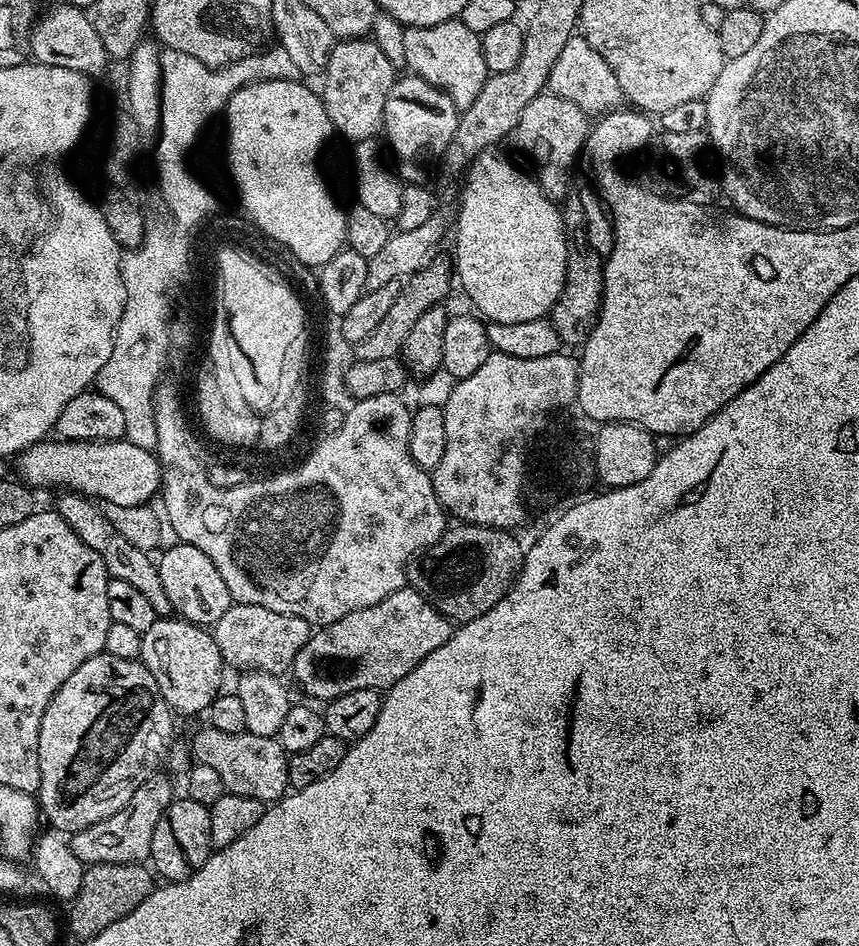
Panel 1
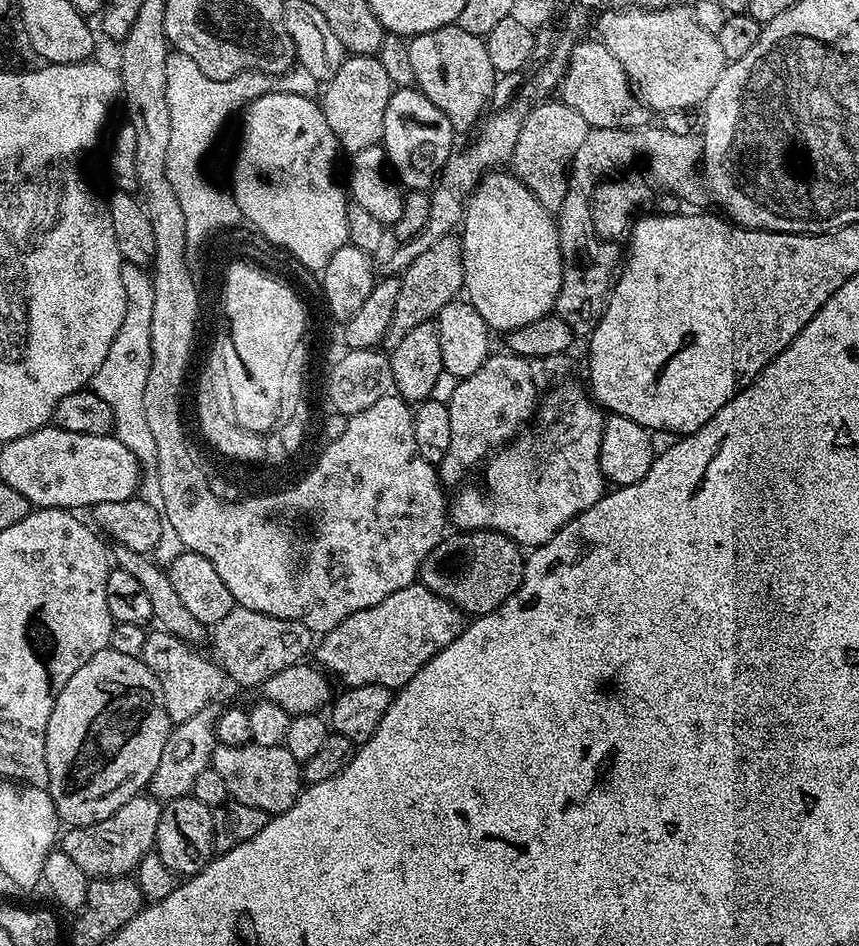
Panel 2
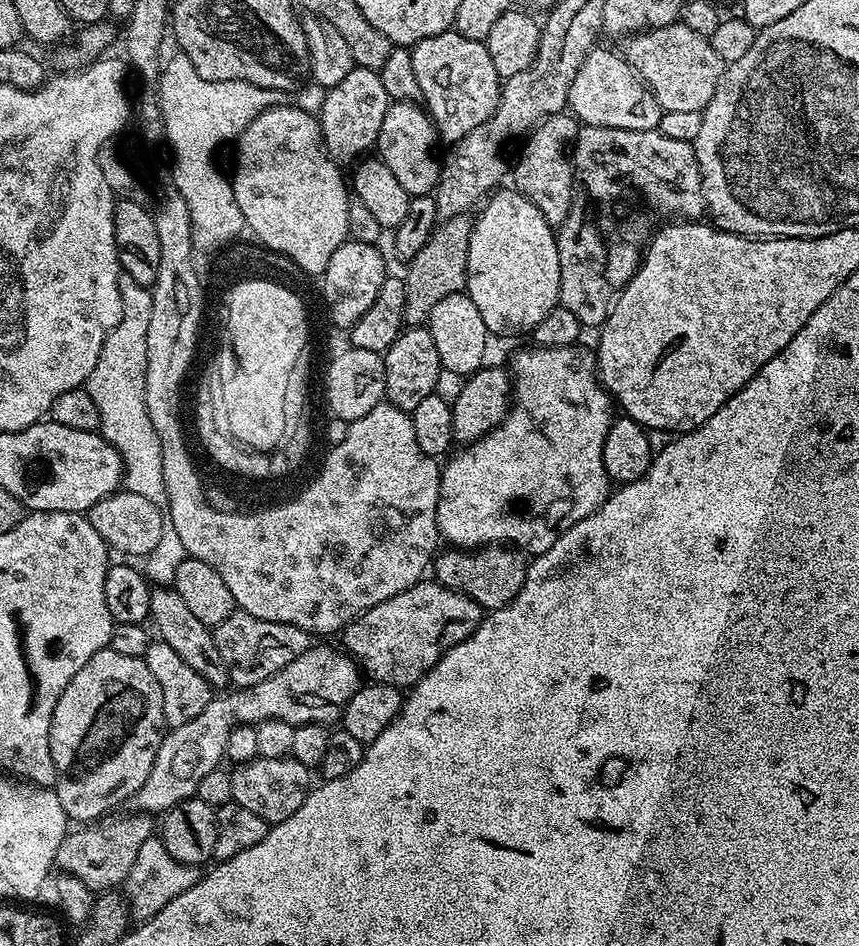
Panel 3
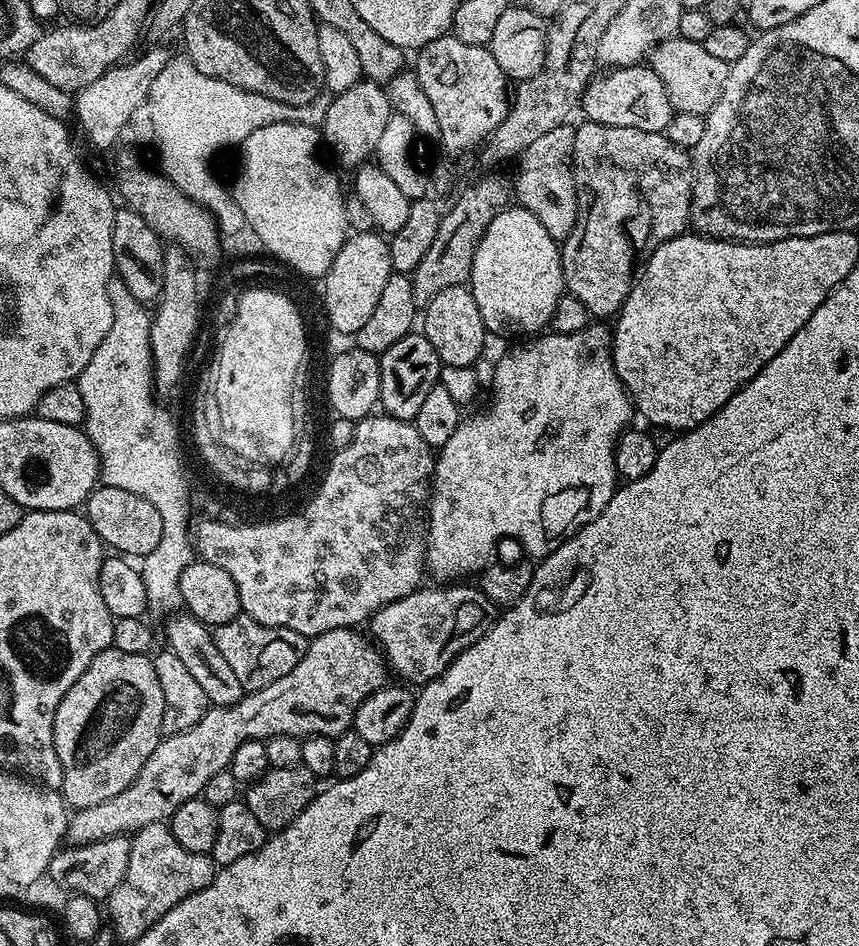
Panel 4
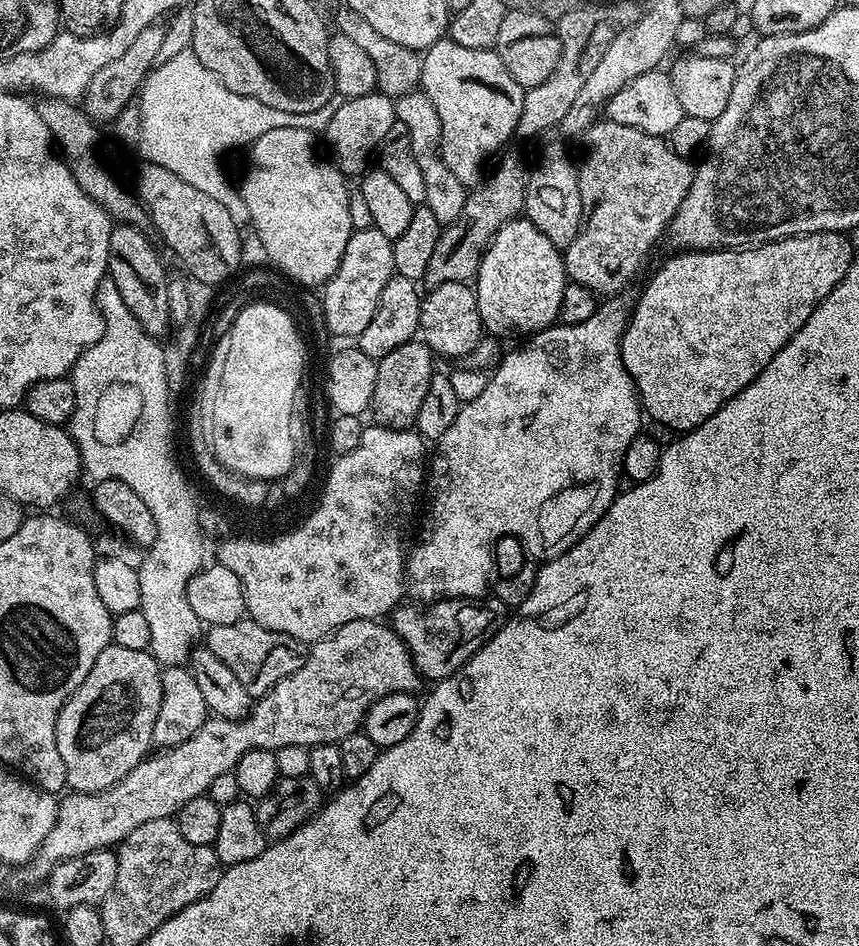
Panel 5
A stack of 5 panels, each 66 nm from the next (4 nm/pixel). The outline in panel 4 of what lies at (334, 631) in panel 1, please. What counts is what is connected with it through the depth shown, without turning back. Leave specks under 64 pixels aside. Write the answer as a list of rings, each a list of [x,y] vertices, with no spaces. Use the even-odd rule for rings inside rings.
[[[421,586],[416,591],[382,606],[370,621],[371,639],[380,649],[389,669],[412,686],[423,686],[443,676],[445,670],[470,646],[479,642],[496,623],[498,605],[479,587]]]

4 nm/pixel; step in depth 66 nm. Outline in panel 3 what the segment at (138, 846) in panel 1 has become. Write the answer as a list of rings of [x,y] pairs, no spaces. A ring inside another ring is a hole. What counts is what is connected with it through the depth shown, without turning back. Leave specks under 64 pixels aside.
[[[135,814],[136,816],[120,816],[117,820],[107,819],[105,822],[92,822],[87,826],[80,826],[77,832],[69,831],[61,845],[58,846],[55,867],[63,875],[73,876],[86,886],[91,888],[93,893],[99,894],[109,890],[116,890],[124,883],[124,879],[130,874],[130,866],[134,866],[134,858],[138,856],[138,846],[154,834],[154,820],[148,814]]]

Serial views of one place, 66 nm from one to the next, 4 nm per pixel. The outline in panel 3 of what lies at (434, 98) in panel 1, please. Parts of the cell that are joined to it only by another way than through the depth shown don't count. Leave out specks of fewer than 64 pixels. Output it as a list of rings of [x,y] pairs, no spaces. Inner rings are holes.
[[[411,100],[389,103],[382,130],[376,139],[375,151],[380,161],[390,166],[390,174],[398,178],[402,190],[406,190],[410,198],[433,195],[440,185],[441,161],[438,152],[436,156],[436,144],[438,145],[436,124],[419,103]]]

